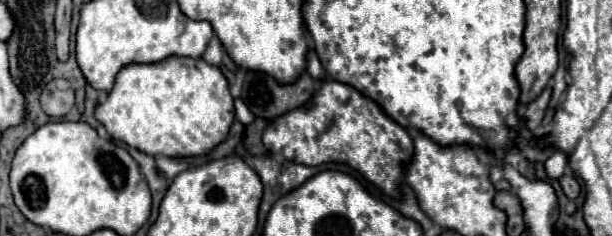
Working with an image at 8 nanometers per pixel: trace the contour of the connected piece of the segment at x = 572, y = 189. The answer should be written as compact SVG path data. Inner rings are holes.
M565 173L563 177L559 177L559 185L561 185L563 193L565 193L569 199L577 199L577 195L579 195L581 187L579 187L577 179L575 179L571 173Z

